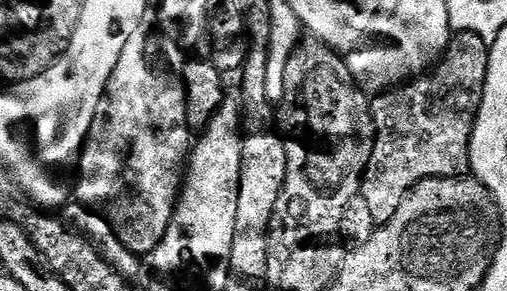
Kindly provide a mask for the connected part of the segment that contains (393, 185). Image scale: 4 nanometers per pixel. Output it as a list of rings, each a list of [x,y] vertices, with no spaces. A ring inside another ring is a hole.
[[[456,32],[433,70],[371,100],[375,149],[363,176],[361,195],[377,226],[397,214],[405,194],[422,180],[454,180],[471,172],[471,135],[483,101],[490,57],[489,45],[477,34]]]

